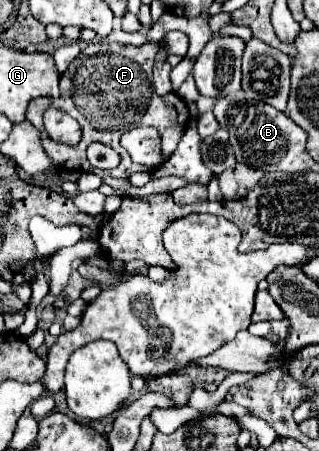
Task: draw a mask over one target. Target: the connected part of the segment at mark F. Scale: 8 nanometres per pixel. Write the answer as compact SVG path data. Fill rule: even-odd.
M148 42L142 46L132 44L90 44L86 46L74 62L68 66L68 70L60 78L60 96L58 98L34 98L26 110L26 120L34 124L34 128L40 132L40 140L44 146L44 152L52 160L52 164L60 170L74 170L74 172L96 172L98 176L116 176L116 178L130 178L132 172L146 170L144 166L138 166L132 162L132 158L122 150L120 136L128 128L138 126L154 126L162 136L162 154L164 158L170 158L170 154L176 150L186 124L188 124L188 110L182 98L176 94L156 96L152 90L152 66L154 56L158 52L156 42ZM54 104L60 110L66 110L72 118L80 122L82 128L82 140L76 146L70 144L58 144L54 142L42 124L42 112ZM90 142L102 142L112 146L120 156L122 162L114 170L90 170L90 162L86 158L86 146Z

